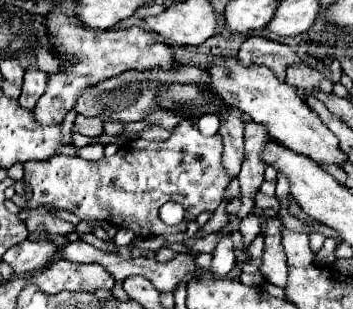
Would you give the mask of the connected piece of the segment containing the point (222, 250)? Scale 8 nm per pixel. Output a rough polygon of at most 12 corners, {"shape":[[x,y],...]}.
{"shape":[[225,234],[215,252],[217,276],[227,276],[235,266],[233,242]]}

